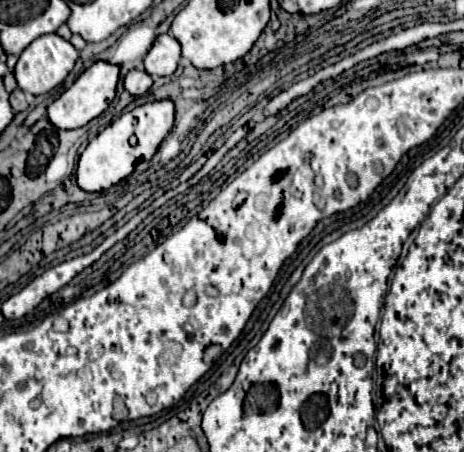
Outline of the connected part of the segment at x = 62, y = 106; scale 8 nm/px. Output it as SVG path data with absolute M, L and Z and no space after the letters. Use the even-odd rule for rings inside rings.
M105 61L93 63L85 73L79 75L79 79L59 99L55 99L47 107L47 119L57 129L79 129L79 127L87 125L91 119L99 117L109 107L109 103L115 97L117 81L119 81L119 67L117 65L105 63Z

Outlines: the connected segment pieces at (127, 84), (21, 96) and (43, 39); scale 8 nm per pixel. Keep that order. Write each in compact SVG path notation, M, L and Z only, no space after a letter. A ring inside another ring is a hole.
M129 71L123 79L123 87L133 95L133 97L141 97L149 91L151 87L151 77L145 71Z
M17 87L11 95L9 95L9 101L11 101L11 107L13 107L13 111L15 113L19 113L19 111L25 111L27 109L27 99L25 99L25 93Z
M57 33L51 35L41 35L39 39L35 39L19 57L17 65L15 65L15 79L17 85L31 95L41 95L41 93L49 93L51 89L55 89L59 83L63 83L63 79L71 73L75 61L77 61L77 49L65 41L63 37L59 37Z

